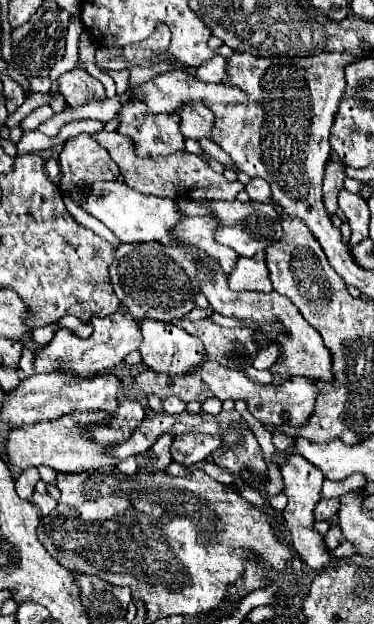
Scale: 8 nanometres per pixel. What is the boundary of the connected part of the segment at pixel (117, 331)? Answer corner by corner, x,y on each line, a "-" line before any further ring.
122,306
110,316
92,316
92,326
94,326
94,334
86,340
76,336
68,328
60,328
54,334
52,342
36,354
36,360
34,360
36,374
62,370
62,372
70,372
74,376
90,378
100,372
110,372
116,364
120,364
124,360
126,354
140,350
140,326
136,322
136,316
132,316
132,312
128,312
128,308

